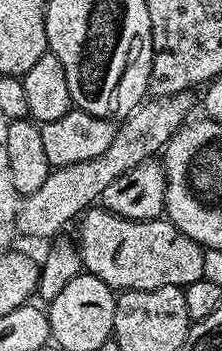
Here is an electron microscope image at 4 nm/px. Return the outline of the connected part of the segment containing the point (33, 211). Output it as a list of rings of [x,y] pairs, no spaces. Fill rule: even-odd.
[[[188,92],[177,93],[171,97],[155,97],[147,100],[139,105],[138,108],[133,109],[121,124],[117,126],[114,138],[112,139],[112,147],[108,147],[108,151],[104,151],[104,155],[96,155],[96,159],[88,159],[84,163],[72,163],[68,167],[51,168],[48,179],[44,179],[44,183],[40,183],[38,190],[27,193],[21,198],[18,207],[17,232],[21,236],[23,233],[26,237],[57,238],[61,234],[58,232],[70,220],[73,222],[75,219],[81,218],[82,214],[99,200],[101,193],[108,183],[115,182],[120,175],[131,171],[138,164],[157,158],[163,152],[164,146],[174,138],[174,134],[182,128],[184,122],[191,116],[189,113],[190,108],[194,105],[194,96],[193,92]]]

